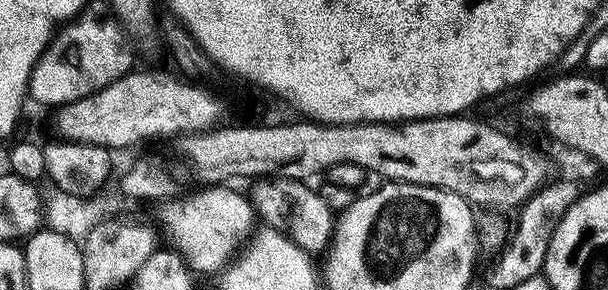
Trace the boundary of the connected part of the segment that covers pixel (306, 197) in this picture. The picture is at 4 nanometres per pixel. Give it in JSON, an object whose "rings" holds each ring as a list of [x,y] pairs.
{"rings":[[[260,177],[253,183],[256,184],[250,190],[250,202],[261,224],[282,232],[287,239],[309,253],[318,248],[321,250],[331,240],[334,212],[319,190],[315,191],[308,187],[312,185],[299,179],[283,177]]]}

